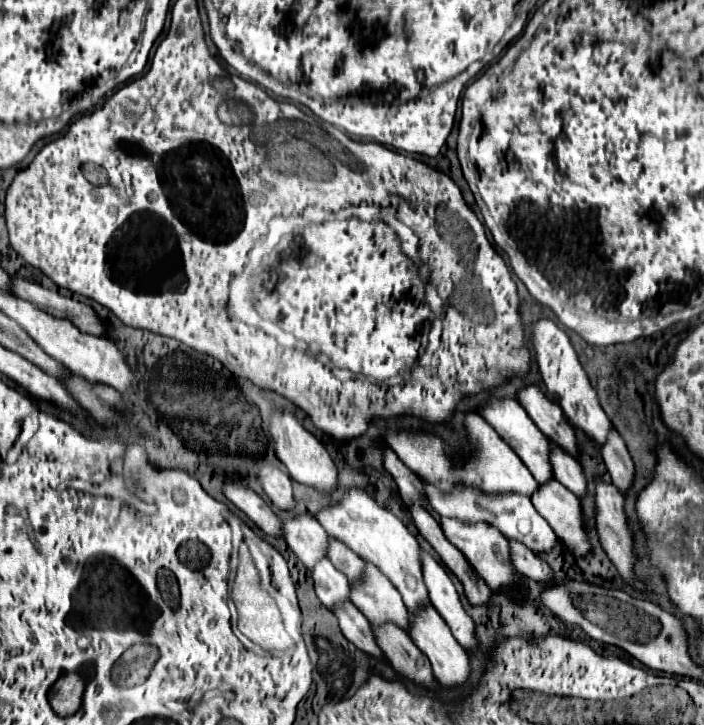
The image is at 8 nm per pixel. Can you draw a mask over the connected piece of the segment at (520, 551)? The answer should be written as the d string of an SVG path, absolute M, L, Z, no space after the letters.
M509 541L509 545L511 545L511 559L521 575L525 575L527 579L535 579L537 583L545 585L553 583L553 569L543 559L533 555L527 547L523 547L517 541Z

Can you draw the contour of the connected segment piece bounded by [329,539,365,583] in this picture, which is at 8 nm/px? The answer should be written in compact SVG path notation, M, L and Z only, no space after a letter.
M337 539L329 541L329 561L335 565L335 569L339 569L341 573L347 575L349 583L355 583L355 579L359 579L359 575L363 575L363 567L365 567L363 559Z

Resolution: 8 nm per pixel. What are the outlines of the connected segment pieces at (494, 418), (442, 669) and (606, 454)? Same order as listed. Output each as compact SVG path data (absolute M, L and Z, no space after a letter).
M491 399L485 403L481 409L481 417L509 443L509 447L519 455L519 459L525 463L525 467L531 471L531 475L539 481L545 483L547 479L553 479L551 471L551 461L549 461L549 441L547 437L537 429L537 425L529 419L525 409L515 401L515 399Z
M427 607L425 611L421 609L421 611L417 611L417 615L411 617L409 635L415 641L415 645L429 657L431 667L433 667L433 677L437 679L439 685L443 685L443 687L459 687L459 685L463 685L467 681L467 677L471 673L469 655L467 655L467 651L463 651L463 647L451 635L451 629L443 621L443 617L439 617L435 607Z
M611 431L609 441L603 445L601 453L603 453L603 461L607 465L607 471L611 473L613 485L621 493L629 491L633 485L633 479L635 479L635 465L625 447L625 441L619 437L617 431Z

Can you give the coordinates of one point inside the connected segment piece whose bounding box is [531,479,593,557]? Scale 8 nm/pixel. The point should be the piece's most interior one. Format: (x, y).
(562, 509)

